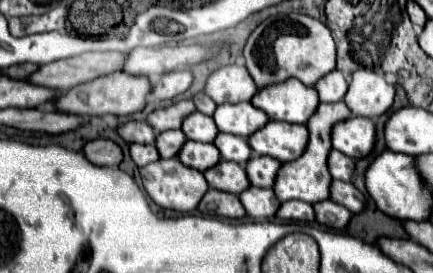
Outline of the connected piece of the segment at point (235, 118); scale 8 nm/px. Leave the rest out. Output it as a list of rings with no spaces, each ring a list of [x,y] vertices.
[[[250,102],[218,106],[212,118],[220,132],[236,134],[242,138],[248,138],[252,132],[256,132],[268,122],[268,116],[262,110],[254,108]]]

